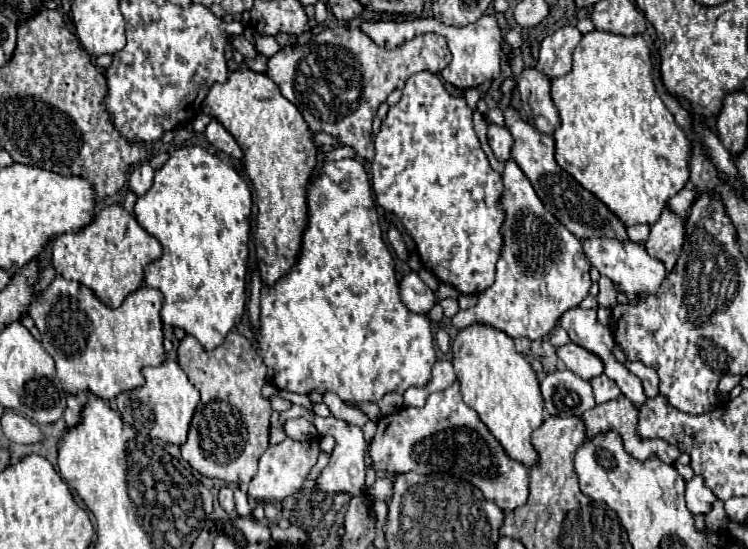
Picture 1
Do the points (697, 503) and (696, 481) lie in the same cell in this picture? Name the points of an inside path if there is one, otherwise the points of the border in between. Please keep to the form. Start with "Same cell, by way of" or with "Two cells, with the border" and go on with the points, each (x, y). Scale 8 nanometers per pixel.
Same cell, by way of (693, 499)

